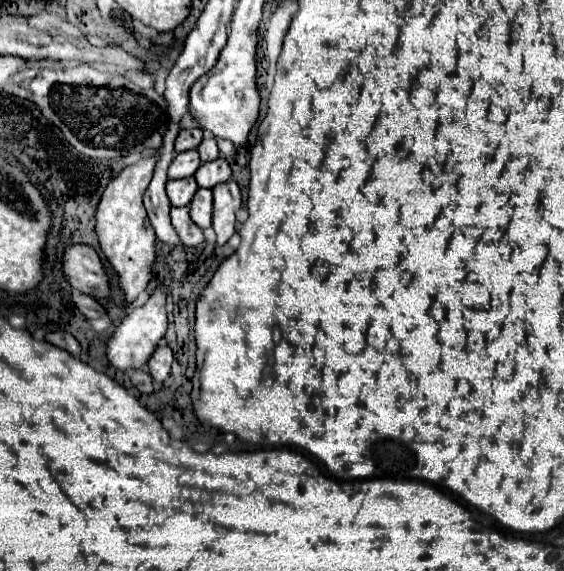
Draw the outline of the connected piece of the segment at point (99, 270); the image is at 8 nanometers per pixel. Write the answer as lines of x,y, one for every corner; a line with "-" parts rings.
84,244
66,248
64,272
72,288
90,294
92,298
98,300
110,296
110,276
94,248

